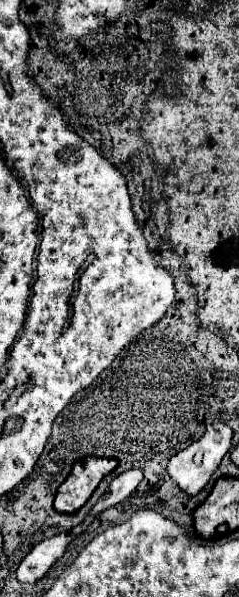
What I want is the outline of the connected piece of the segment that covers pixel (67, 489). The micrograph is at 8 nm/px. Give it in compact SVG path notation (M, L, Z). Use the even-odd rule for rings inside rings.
M96 457L96 463L76 463L66 477L66 481L58 487L54 509L58 513L74 513L78 511L94 493L98 483L118 467L116 459Z

